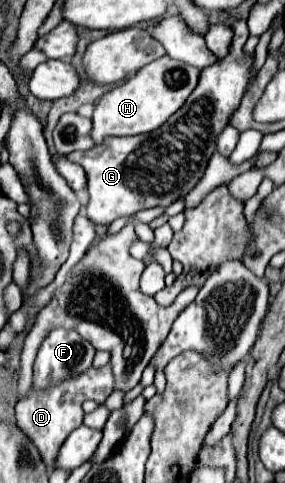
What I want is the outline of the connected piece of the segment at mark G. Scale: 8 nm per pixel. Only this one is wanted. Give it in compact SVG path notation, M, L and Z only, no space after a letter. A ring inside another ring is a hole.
M236 19L232 31L234 39L228 55L200 73L196 91L192 91L184 107L180 107L164 127L158 127L148 135L104 139L104 143L94 145L88 151L68 155L70 161L80 163L86 172L89 193L86 212L90 221L96 225L110 225L118 217L130 217L148 207L168 207L190 193L200 181L204 175L202 169L206 169L206 163L216 149L216 135L228 125L228 117L240 105L254 63L254 59L244 55L244 43L248 39L246 21Z

